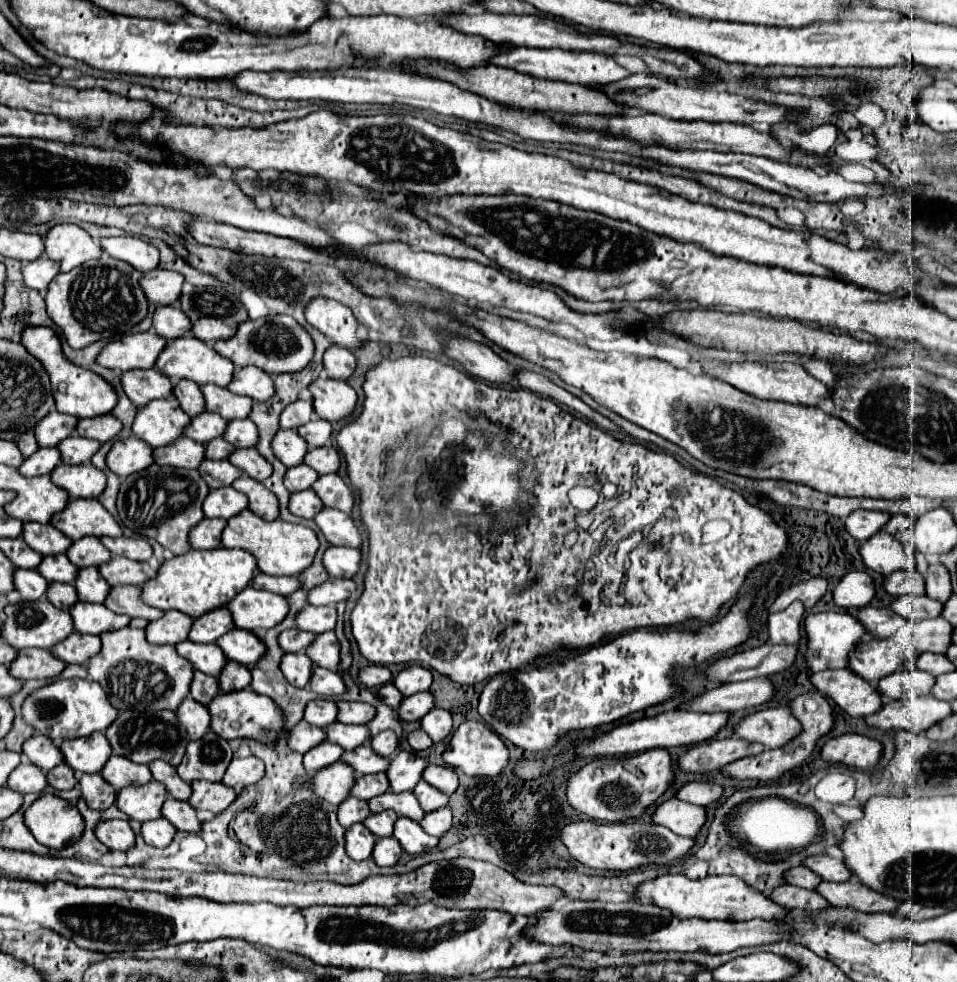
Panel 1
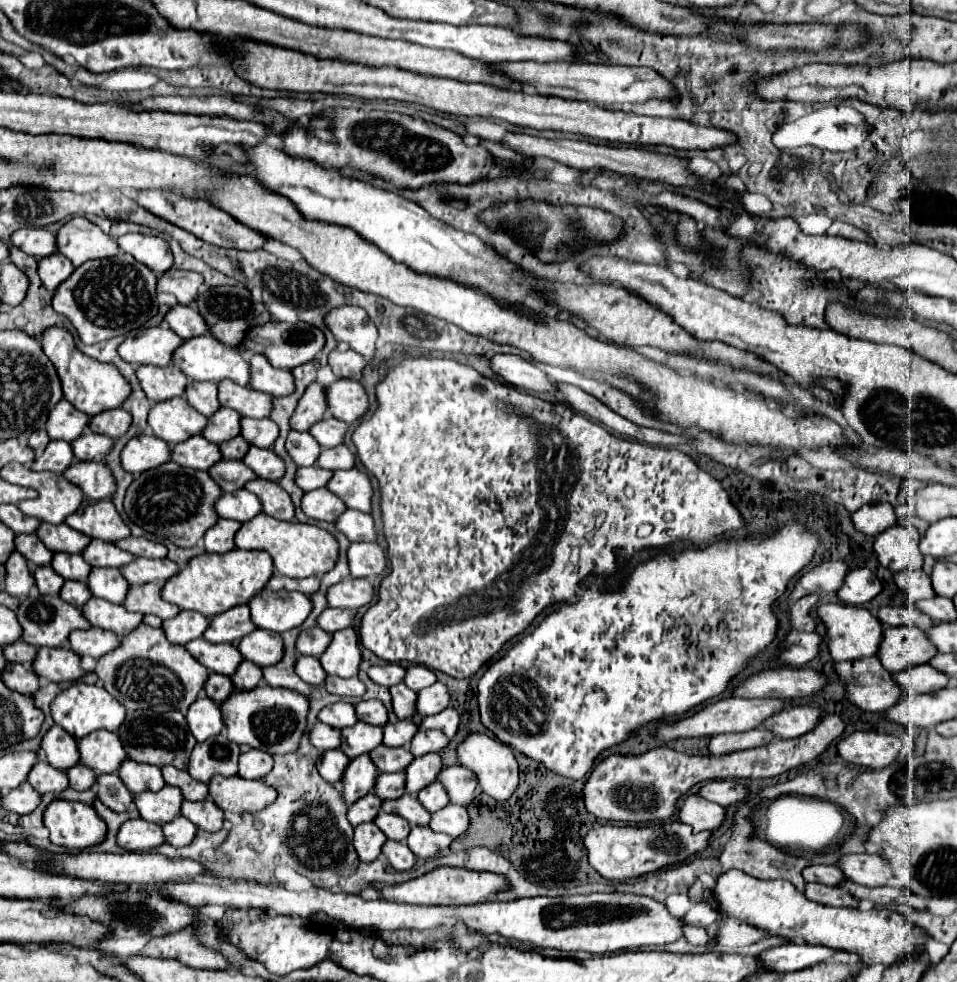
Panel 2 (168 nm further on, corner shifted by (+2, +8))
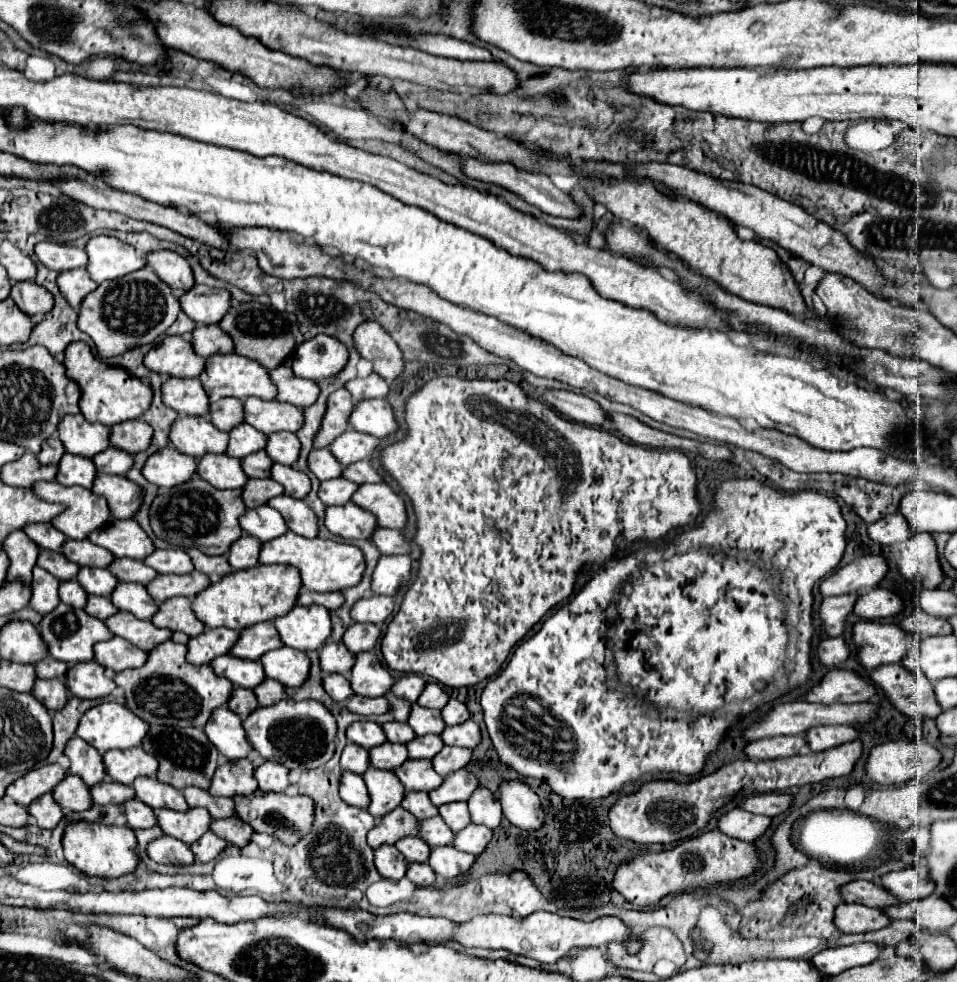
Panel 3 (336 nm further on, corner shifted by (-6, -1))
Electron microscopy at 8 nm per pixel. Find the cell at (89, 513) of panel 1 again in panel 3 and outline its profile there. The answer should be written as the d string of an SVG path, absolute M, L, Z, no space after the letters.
M114 520L114 524L92 532L88 540L110 550L118 558L144 560L156 550L154 542L136 520Z

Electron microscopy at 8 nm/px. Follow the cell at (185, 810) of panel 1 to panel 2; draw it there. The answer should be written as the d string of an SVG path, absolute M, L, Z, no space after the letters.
M206 799L204 803L184 801L180 811L182 811L182 815L186 819L196 823L196 827L202 829L202 831L218 831L222 827L222 823L224 823L222 809L218 809L210 799Z

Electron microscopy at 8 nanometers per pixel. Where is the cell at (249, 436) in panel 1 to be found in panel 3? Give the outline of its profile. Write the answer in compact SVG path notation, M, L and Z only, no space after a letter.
M276 432L268 436L266 452L274 462L292 466L300 454L300 440L292 432Z

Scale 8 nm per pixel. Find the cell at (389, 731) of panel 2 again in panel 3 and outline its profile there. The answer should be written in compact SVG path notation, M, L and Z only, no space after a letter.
M428 734L428 736L420 736L412 742L408 742L408 754L414 760L432 760L432 756L436 756L436 752L440 752L440 748L444 748L444 742L440 740L440 736L436 734Z

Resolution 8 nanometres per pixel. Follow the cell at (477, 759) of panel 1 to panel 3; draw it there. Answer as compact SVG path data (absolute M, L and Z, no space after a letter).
M502 782L500 784L500 802L504 818L514 826L536 832L544 826L544 808L540 798L524 782Z

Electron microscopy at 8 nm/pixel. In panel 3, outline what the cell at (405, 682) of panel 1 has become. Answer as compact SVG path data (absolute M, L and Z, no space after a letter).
M434 682L426 684L424 692L422 692L420 698L418 698L418 704L420 704L420 706L424 706L424 708L434 708L434 710L442 710L446 702L448 702L448 694L446 694L438 684L434 684Z

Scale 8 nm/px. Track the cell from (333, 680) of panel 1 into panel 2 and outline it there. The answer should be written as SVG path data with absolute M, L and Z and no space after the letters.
M328 675L324 681L326 691L336 693L336 695L352 695L352 697L362 697L366 687L358 677L352 679L336 679L336 675Z

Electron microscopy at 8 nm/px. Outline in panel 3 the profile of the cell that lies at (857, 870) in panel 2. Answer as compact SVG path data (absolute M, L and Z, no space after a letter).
M918 864L916 868L888 872L880 880L882 886L902 902L912 902L930 896L936 886L934 880L928 876L928 868L924 868L922 864Z

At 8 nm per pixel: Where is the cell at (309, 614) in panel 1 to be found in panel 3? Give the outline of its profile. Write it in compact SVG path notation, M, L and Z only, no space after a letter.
M352 624L344 634L344 644L352 654L372 652L380 636L382 636L382 630L376 624Z

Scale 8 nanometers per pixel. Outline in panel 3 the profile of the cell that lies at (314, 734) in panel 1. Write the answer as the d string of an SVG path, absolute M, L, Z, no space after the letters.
M348 742L344 752L342 752L342 770L344 772L354 772L354 774L364 774L368 768L370 768L368 750L360 748L358 744Z

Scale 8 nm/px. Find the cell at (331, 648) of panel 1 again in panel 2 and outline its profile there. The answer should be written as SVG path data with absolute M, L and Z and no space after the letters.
M354 629L332 633L332 647L320 655L320 663L326 673L338 677L354 677L362 661L360 647L356 643Z

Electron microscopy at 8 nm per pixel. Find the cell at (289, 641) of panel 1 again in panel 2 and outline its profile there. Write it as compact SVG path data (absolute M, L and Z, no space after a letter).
M312 627L306 631L300 631L298 639L296 639L296 651L300 655L312 655L318 657L330 643L330 635L326 631L322 631L320 627Z

